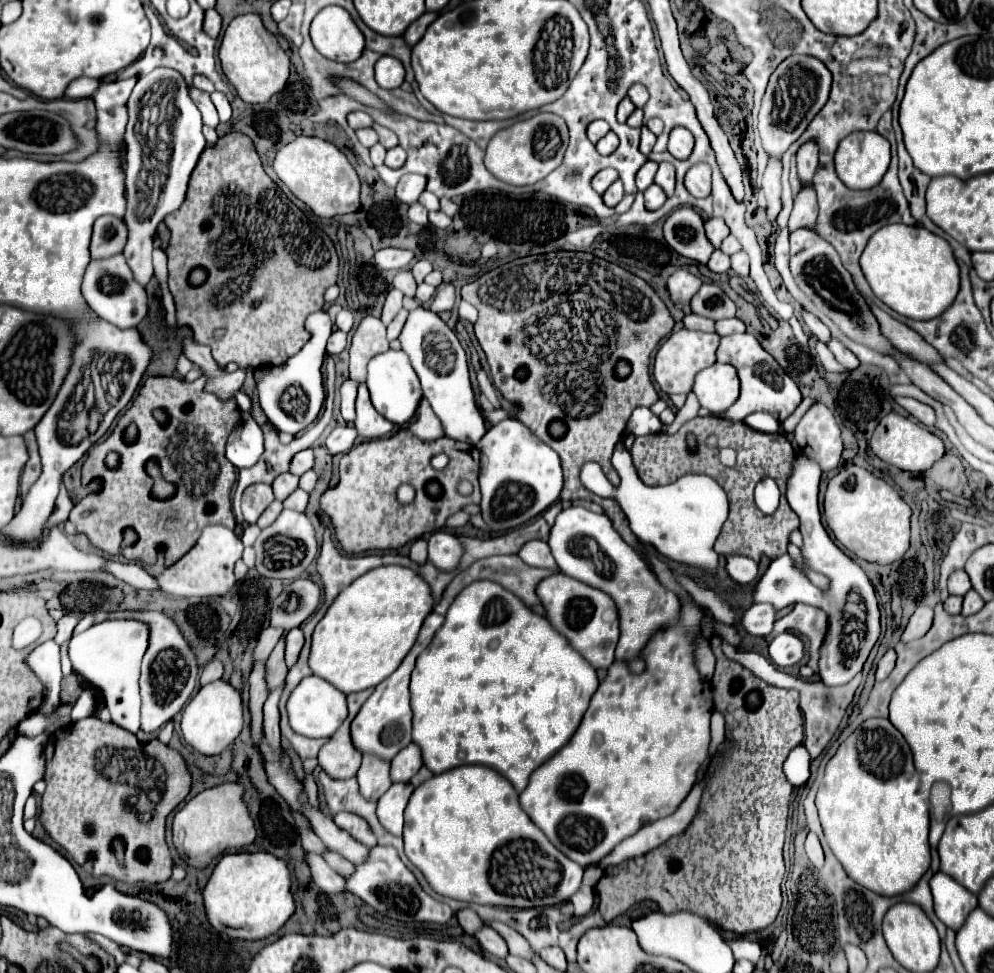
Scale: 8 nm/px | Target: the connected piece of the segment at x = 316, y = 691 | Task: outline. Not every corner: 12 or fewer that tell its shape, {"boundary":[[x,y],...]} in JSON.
{"boundary":[[310,675],[290,693],[290,727],[330,737],[346,719],[346,695]]}

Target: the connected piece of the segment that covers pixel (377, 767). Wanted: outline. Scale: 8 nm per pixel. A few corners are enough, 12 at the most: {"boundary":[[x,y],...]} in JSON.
{"boundary":[[362,757],[356,779],[364,799],[378,801],[390,789],[390,763]]}

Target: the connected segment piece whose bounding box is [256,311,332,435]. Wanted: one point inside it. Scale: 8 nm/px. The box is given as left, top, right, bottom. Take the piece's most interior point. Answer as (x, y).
(291, 395)

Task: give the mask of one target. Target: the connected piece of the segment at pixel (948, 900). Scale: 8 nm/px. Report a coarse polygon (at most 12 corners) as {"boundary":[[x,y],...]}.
{"boundary":[[938,871],[930,879],[936,917],[960,929],[974,893]]}

